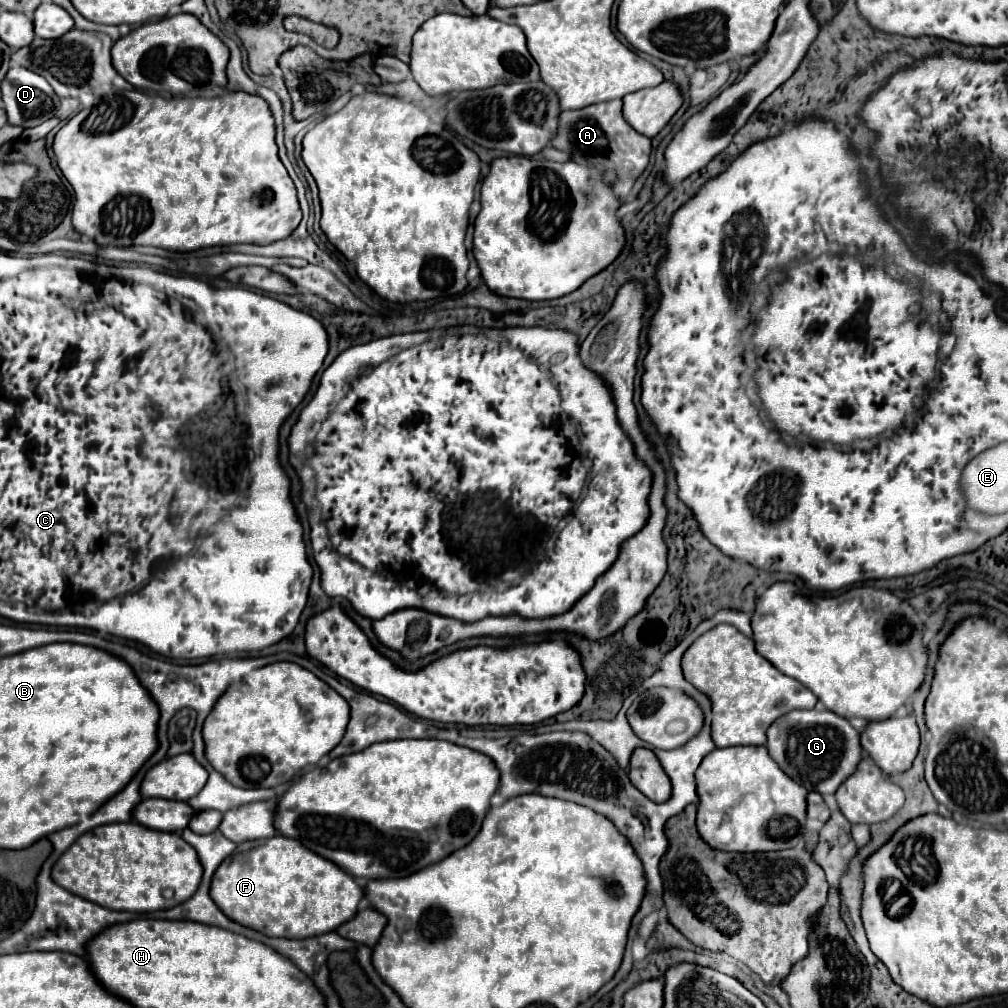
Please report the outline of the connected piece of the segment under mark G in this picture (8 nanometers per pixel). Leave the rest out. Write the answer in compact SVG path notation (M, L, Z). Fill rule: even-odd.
M795 709L773 721L767 729L767 751L793 781L821 795L833 795L839 783L855 771L861 757L859 733L847 719L827 709Z

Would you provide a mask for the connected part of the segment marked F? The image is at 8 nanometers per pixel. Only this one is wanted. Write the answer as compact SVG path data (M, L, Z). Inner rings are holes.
M275 835L237 845L211 879L211 899L231 921L267 937L305 939L351 921L363 899L363 887L335 863L303 849L299 841Z

